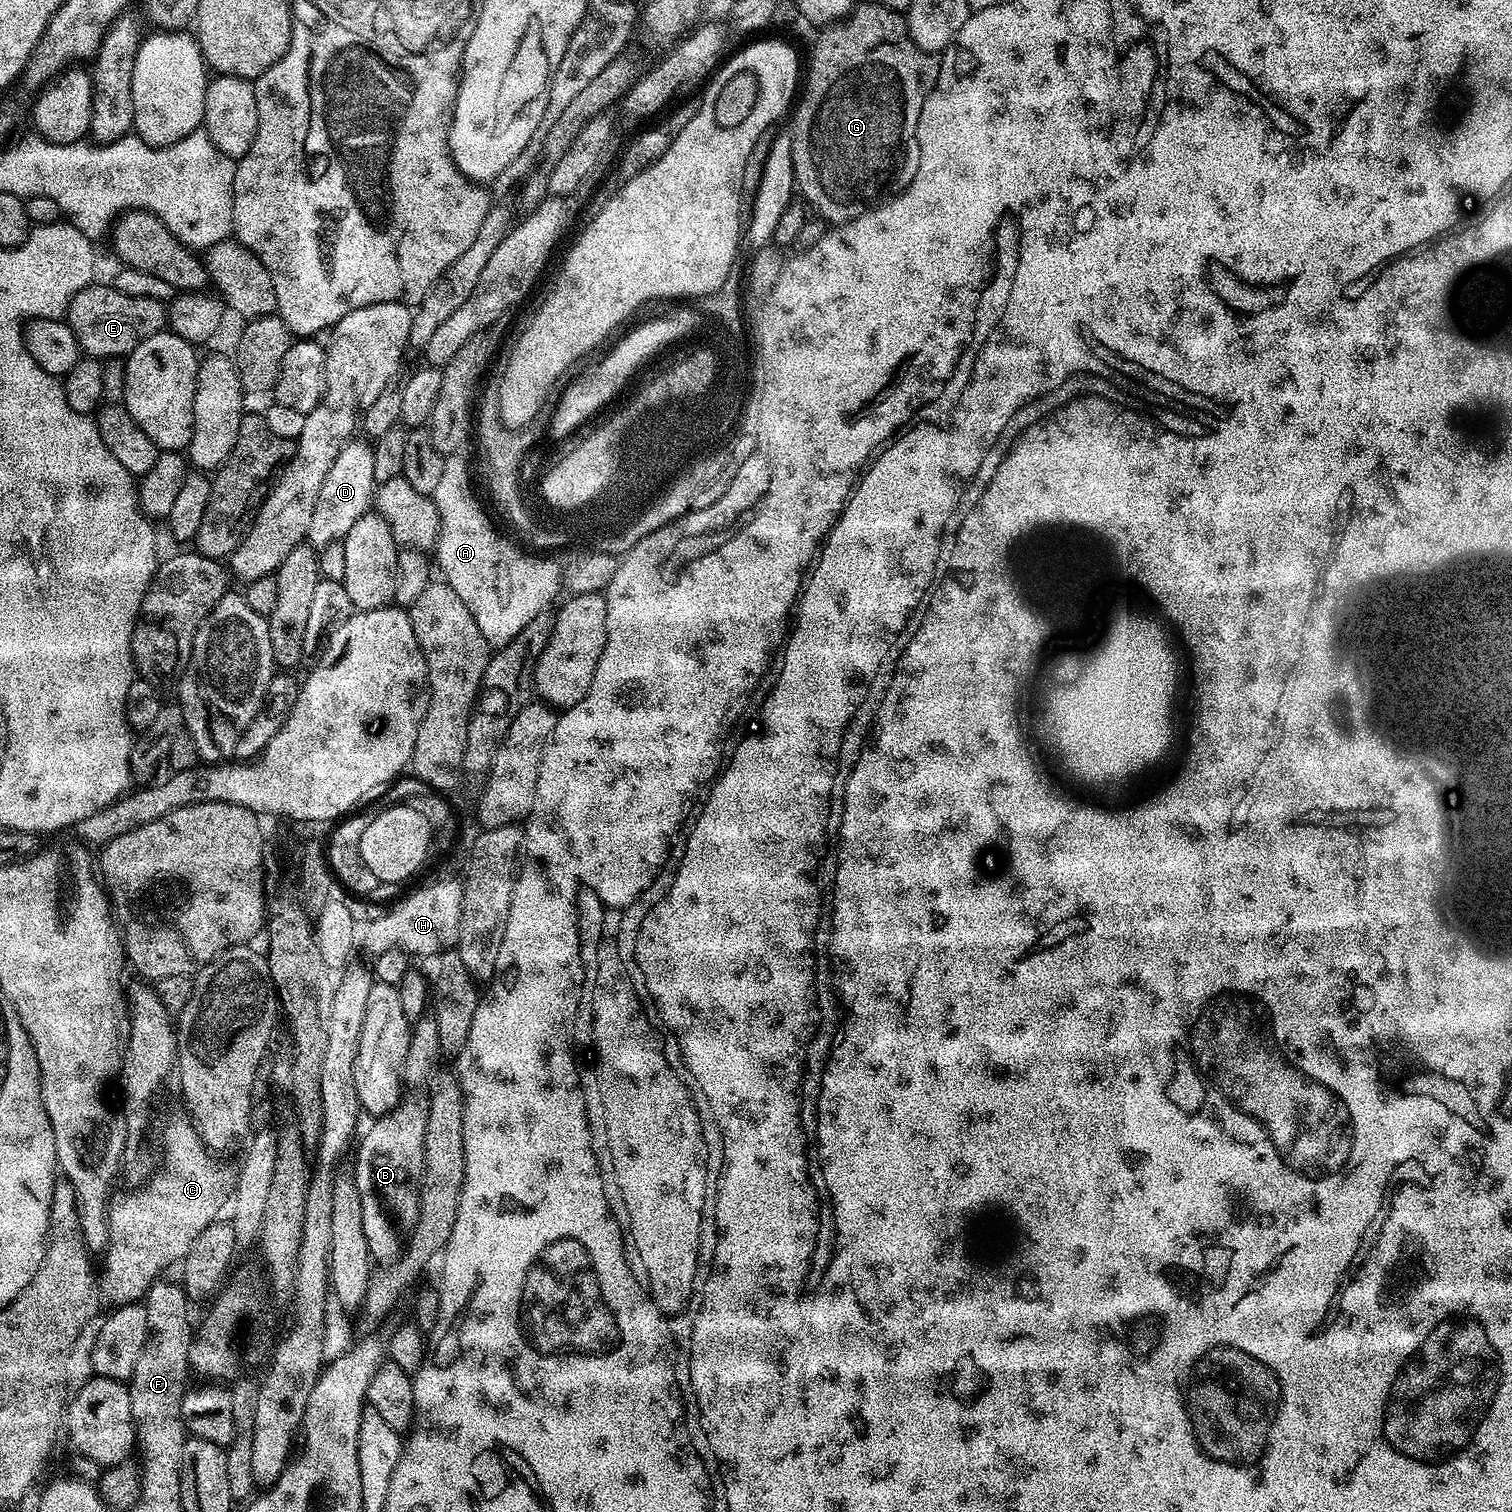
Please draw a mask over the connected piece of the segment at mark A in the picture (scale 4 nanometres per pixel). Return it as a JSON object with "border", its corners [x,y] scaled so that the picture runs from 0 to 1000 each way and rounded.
{"border":[[[296,300],[294,302],[292,316],[290,318],[290,324],[287,329],[288,337],[291,341],[291,354],[288,357],[287,370],[294,378],[293,383],[308,398],[308,403],[313,406],[313,411],[316,411],[316,417],[319,417],[319,422],[321,422],[323,429],[327,430],[335,427],[347,414],[356,406],[363,404],[365,396],[372,392],[372,376],[365,370],[359,370],[357,368],[351,368],[344,362],[341,362],[329,350],[325,347],[324,342],[320,339],[320,336],[312,329],[310,322],[312,317],[310,315],[310,307],[306,301]]]}

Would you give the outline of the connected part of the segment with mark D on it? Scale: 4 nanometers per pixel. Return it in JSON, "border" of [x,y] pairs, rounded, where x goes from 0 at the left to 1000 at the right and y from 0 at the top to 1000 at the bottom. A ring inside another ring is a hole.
{"border":[[[231,292],[226,295],[224,303],[221,303],[221,308],[216,311],[216,317],[213,319],[213,324],[210,324],[210,332],[208,332],[208,340],[205,342],[205,351],[202,357],[207,362],[211,364],[221,357],[227,357],[228,354],[244,339],[247,333],[249,317],[247,316],[247,298],[246,294],[235,294]]]}

